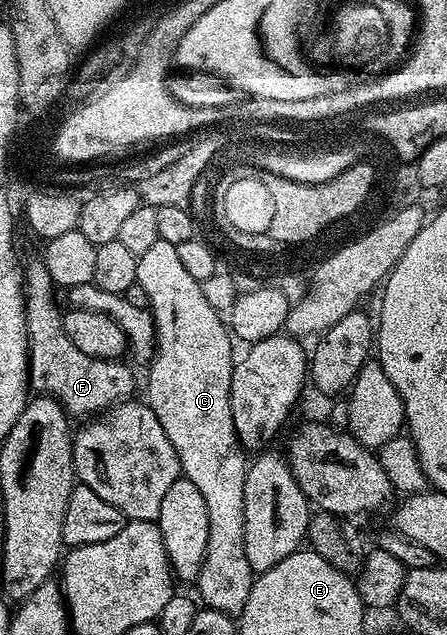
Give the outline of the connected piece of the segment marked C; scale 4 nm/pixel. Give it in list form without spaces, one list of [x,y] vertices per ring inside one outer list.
[[[157,240],[155,246],[147,249],[147,254],[137,257],[137,283],[143,286],[143,290],[147,290],[148,309],[153,313],[155,333],[155,351],[147,368],[149,381],[145,384],[145,392],[149,395],[147,403],[155,418],[159,418],[163,434],[167,434],[167,438],[171,438],[171,446],[175,446],[184,479],[195,482],[207,506],[207,554],[195,581],[196,595],[204,607],[236,617],[247,602],[247,594],[251,594],[255,573],[247,562],[247,550],[243,546],[243,486],[247,453],[241,446],[241,439],[237,437],[231,414],[235,340],[222,313],[215,311],[208,304],[207,298],[203,298],[201,281],[187,274],[176,244]]]

